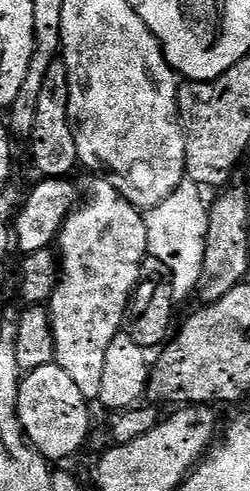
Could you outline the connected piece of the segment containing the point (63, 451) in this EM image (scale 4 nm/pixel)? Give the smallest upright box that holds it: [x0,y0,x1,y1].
[18,363,92,463]

